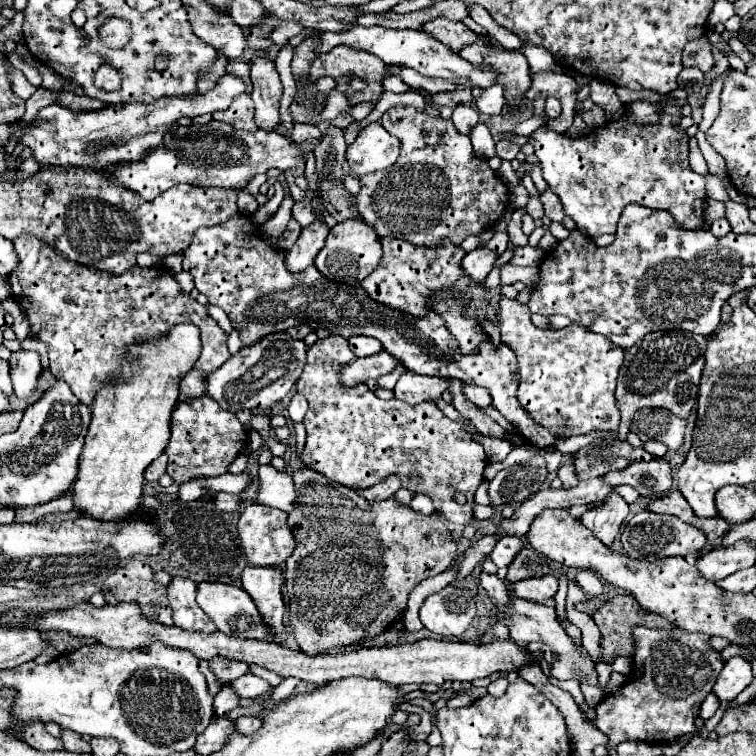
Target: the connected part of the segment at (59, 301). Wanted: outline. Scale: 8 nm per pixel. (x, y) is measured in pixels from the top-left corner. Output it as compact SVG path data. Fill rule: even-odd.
M20 235L12 243L16 245L20 263L8 279L12 297L28 315L28 337L36 337L48 345L50 371L58 381L68 383L84 405L92 405L96 393L116 381L122 369L128 367L132 345L168 335L178 323L194 323L200 327L202 339L200 359L180 379L178 401L182 403L206 395L208 375L230 357L226 345L228 333L220 329L204 305L180 293L180 285L166 267L136 267L124 275L112 275L68 261L32 235ZM167 286L170 286L170 293L166 293Z

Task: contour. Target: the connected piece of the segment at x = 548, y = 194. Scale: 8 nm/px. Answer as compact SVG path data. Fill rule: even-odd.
M546 189L546 191L540 195L540 201L542 201L544 211L546 211L546 217L548 217L550 221L558 221L558 223L562 223L562 225L568 227L568 229L576 229L574 219L564 213L562 203L560 203L560 197L558 197L554 191Z

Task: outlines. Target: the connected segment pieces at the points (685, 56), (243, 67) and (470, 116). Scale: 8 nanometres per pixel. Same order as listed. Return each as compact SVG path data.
M704 37L694 39L692 43L688 43L682 51L682 65L684 67L696 67L702 73L710 73L714 67L714 59L712 59L712 49L710 43Z
M239 59L230 60L228 67L226 67L227 73L234 74L242 78L246 83L246 92L250 94L253 90L253 85L250 79L250 65L244 63Z
M460 103L460 105L454 107L452 121L454 121L454 127L456 127L460 133L468 135L470 129L478 123L478 111L476 111L472 105L468 105L468 103Z

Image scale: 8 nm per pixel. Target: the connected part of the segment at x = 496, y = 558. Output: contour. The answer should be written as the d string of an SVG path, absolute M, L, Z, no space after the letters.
M502 537L488 557L494 561L496 567L508 567L522 547L524 543L518 537Z

